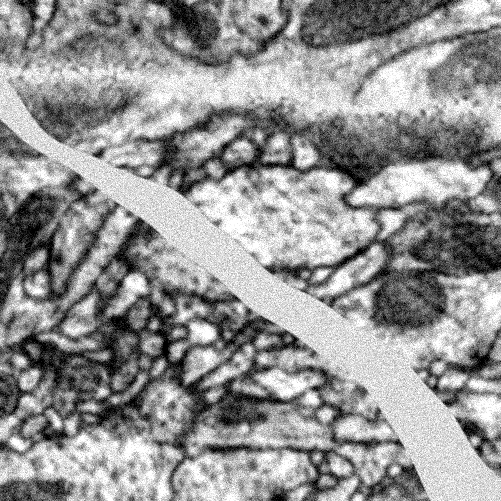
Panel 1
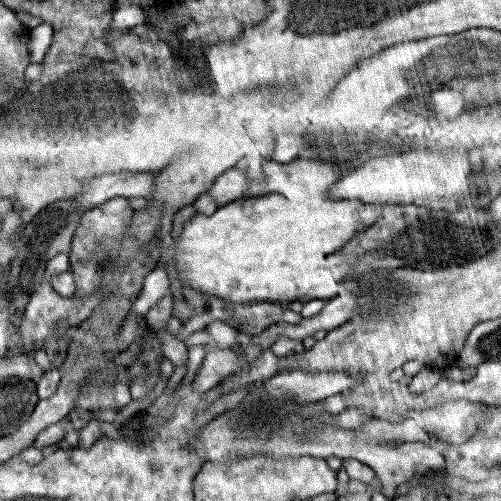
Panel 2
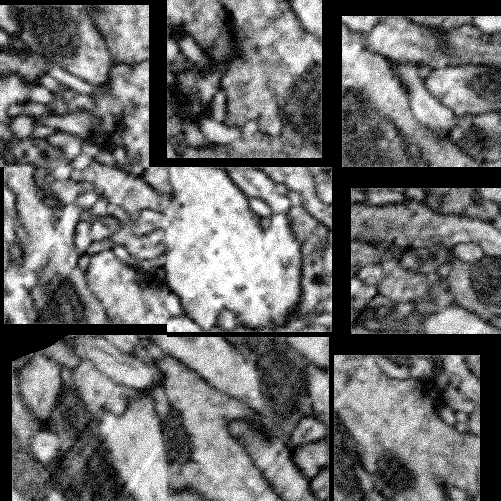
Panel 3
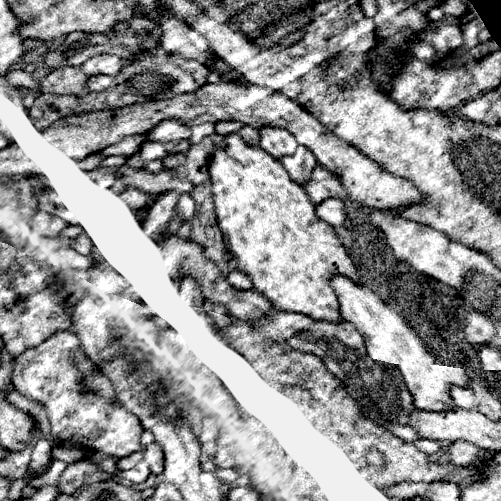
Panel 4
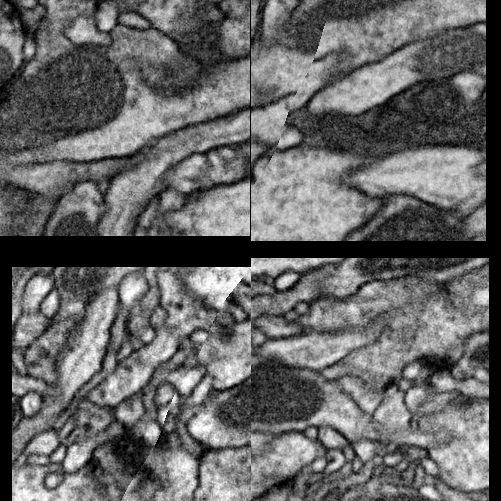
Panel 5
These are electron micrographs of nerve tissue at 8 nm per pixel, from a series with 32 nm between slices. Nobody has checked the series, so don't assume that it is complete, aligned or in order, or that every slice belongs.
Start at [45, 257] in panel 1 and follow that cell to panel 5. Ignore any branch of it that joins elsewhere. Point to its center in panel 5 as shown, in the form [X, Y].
[41, 286]

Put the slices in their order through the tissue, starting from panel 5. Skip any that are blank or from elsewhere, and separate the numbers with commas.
5, 4, 3, 2, 1

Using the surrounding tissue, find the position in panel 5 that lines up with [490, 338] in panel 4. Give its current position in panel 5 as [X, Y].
[480, 85]

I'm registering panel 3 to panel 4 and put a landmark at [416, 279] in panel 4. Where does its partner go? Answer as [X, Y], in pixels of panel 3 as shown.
[242, 342]

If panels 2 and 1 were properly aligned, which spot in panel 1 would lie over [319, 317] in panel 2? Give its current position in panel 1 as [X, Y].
[325, 284]

